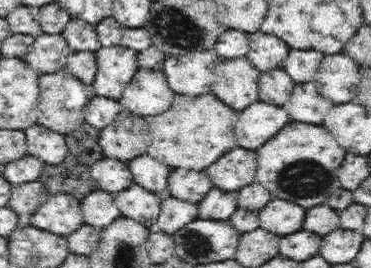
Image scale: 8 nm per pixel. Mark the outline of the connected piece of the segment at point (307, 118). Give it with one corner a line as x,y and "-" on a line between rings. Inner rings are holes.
314,80
304,83
296,83
291,91
289,100
282,107
293,118
299,122
313,122
321,124
332,110
333,101
319,94

